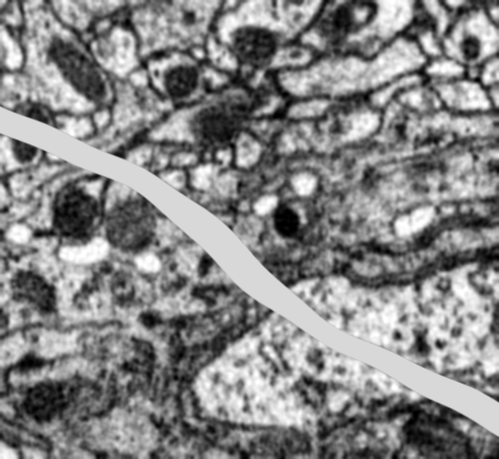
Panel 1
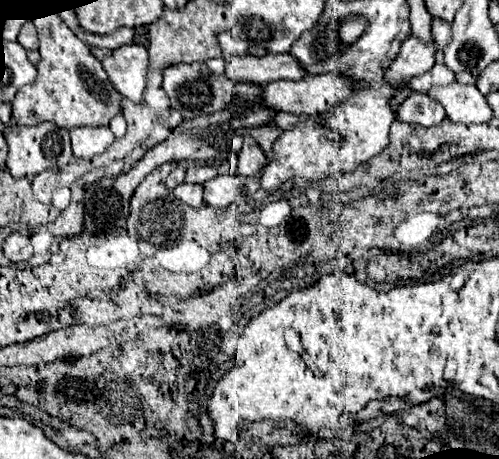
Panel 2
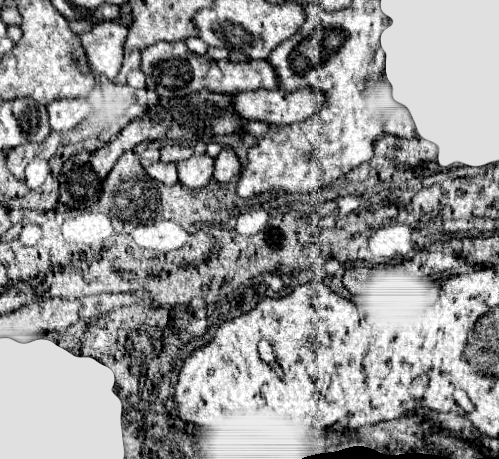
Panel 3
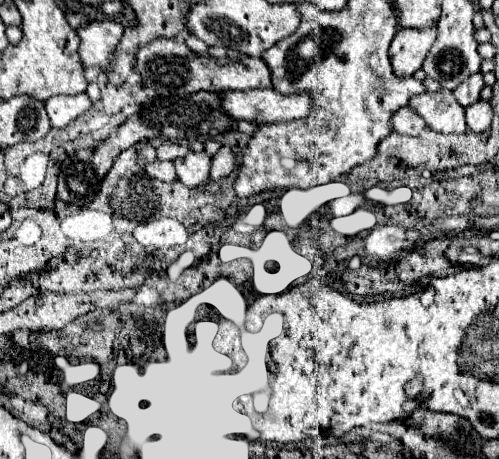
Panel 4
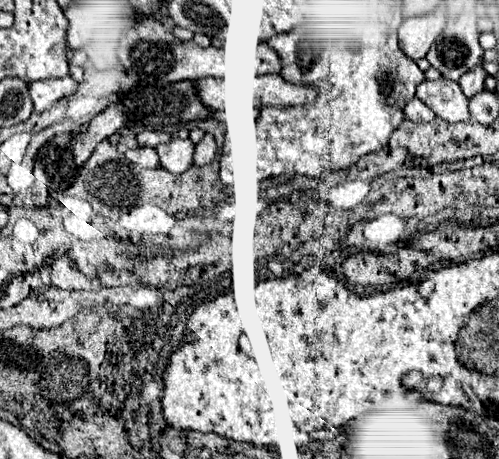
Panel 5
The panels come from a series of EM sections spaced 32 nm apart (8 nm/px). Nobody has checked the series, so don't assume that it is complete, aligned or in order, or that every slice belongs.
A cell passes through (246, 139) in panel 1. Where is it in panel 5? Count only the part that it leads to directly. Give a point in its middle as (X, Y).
(206, 152)

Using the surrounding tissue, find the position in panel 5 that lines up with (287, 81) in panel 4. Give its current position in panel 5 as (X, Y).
(300, 69)

